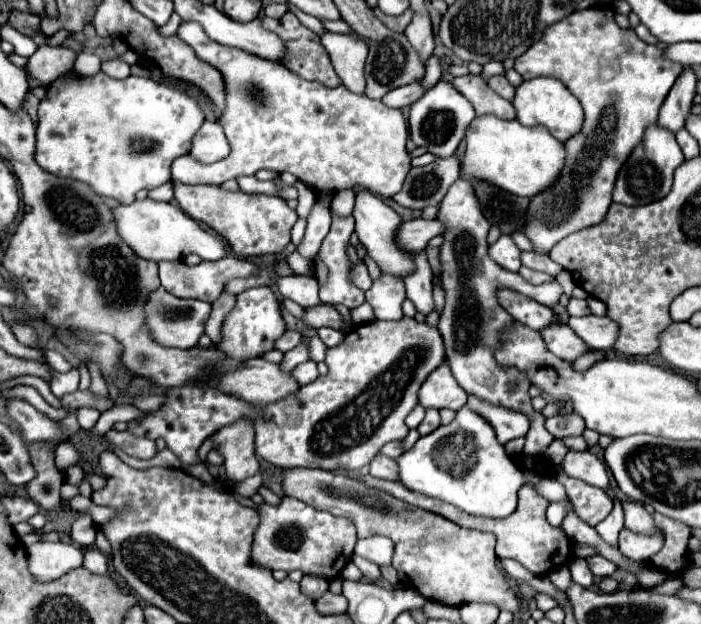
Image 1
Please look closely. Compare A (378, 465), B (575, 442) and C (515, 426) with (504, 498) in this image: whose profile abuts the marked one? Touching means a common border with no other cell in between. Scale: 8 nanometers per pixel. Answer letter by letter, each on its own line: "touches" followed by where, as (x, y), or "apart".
A: touches (396, 468)
B: apart
C: touches (488, 422)

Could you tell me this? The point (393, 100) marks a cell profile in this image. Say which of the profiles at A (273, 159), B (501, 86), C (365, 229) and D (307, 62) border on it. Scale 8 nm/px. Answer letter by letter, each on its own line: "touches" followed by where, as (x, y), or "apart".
A: touches (389, 106)
B: apart
C: apart
D: apart

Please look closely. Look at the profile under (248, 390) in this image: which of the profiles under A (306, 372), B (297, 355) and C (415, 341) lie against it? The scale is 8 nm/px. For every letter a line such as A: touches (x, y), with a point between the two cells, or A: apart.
A: touches (296, 379)
B: touches (285, 369)
C: touches (283, 398)

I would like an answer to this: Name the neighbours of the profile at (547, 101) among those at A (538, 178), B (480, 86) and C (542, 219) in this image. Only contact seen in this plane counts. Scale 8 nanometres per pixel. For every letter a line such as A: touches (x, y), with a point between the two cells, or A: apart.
A: touches (540, 126)
B: touches (514, 108)
C: touches (571, 93)

